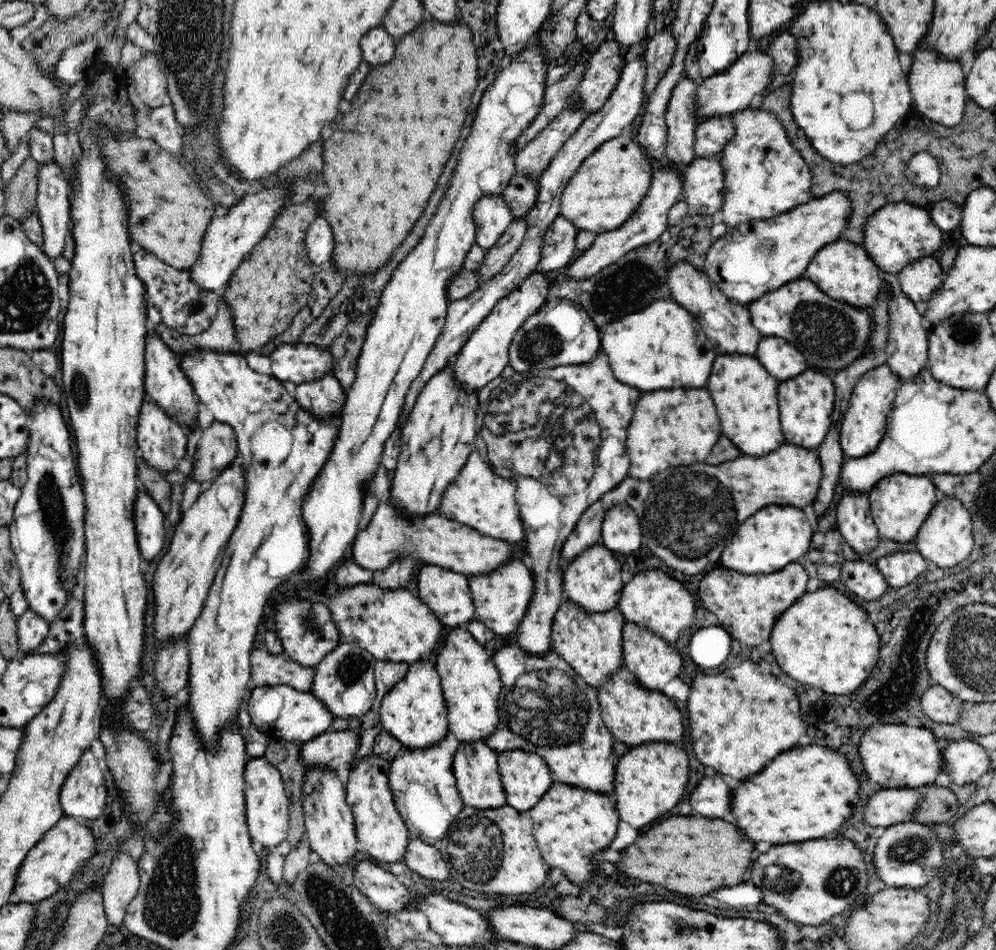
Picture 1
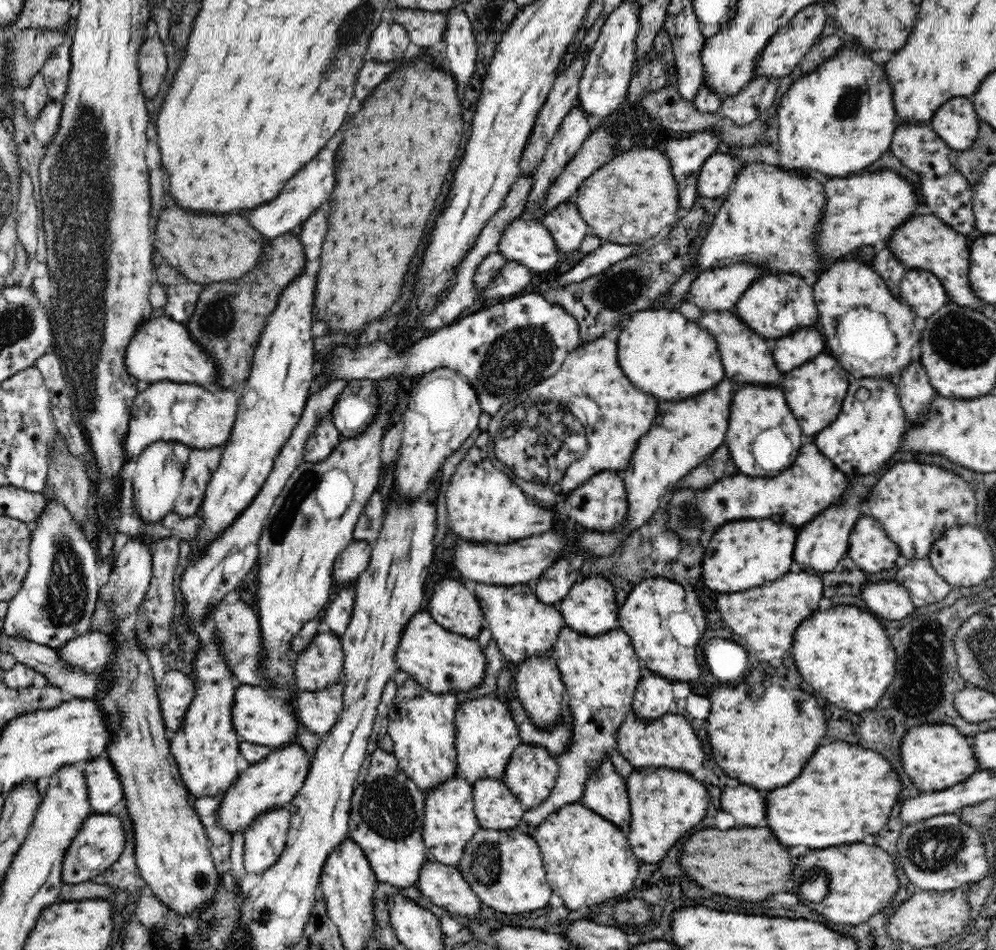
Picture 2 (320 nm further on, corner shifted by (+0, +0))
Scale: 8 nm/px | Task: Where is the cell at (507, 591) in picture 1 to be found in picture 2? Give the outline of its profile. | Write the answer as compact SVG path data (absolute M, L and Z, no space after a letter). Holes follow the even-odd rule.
M477 583L476 597L480 603L484 623L507 663L522 665L530 658L553 651L559 633L565 628L558 605L544 604L535 595L533 585L512 586Z

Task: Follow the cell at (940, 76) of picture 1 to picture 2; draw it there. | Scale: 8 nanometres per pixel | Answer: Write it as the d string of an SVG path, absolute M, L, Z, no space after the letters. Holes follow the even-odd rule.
M956 96L934 112L930 125L950 149L966 151L973 148L978 138L979 120L972 98Z

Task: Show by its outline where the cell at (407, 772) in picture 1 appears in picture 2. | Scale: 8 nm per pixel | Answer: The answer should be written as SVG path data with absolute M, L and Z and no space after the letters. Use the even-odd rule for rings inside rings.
M458 773L454 778L424 793L425 817L420 831L427 850L427 858L450 866L455 866L462 860L466 844L481 828L474 810L472 784L461 776Z

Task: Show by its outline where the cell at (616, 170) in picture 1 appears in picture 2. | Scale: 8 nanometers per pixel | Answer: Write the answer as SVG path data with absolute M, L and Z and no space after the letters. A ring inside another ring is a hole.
M654 148L634 149L614 156L611 162L596 170L572 198L576 203L581 218L588 224L591 234L600 237L604 242L614 242L622 246L645 244L656 239L658 234L668 231L680 220L681 214L676 214L680 208L680 193L678 184L674 179L669 159L654 150Z

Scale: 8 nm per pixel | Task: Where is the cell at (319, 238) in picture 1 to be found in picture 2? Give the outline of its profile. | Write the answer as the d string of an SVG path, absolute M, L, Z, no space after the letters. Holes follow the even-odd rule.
M324 210L314 212L314 216L310 215L301 227L299 239L305 255L308 260L314 260L322 254L322 244L324 244L326 230L328 230L328 212Z

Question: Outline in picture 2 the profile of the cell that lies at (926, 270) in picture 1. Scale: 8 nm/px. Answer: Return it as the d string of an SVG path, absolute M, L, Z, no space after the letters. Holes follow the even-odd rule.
M920 269L906 271L900 284L900 298L911 306L914 314L926 319L949 300L940 279Z

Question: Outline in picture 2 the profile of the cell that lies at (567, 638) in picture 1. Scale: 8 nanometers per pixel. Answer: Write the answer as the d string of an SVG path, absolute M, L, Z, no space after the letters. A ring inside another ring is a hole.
M565 627L557 637L553 647L556 665L565 684L572 715L571 741L558 756L558 776L551 793L533 809L527 809L515 829L522 834L534 835L536 828L558 808L566 804L581 802L586 780L603 762L602 758L611 756L616 749L618 728L633 706L634 694L643 665L626 632L613 629L606 634L594 637L580 634Z

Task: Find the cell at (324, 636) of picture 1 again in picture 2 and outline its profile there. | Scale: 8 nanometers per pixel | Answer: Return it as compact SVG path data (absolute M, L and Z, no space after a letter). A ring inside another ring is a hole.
M322 627L306 651L297 654L296 688L299 692L322 691L343 675L344 651L341 638Z

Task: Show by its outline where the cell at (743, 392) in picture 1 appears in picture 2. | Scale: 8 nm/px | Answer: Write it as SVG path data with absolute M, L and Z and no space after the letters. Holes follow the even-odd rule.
M742 386L742 388L736 390L733 398L734 404L732 404L732 410L730 410L730 428L728 428L724 444L728 447L730 456L740 473L754 478L766 478L779 473L764 470L756 464L751 448L754 438L764 430L774 430L774 428L782 430L782 428L786 428L786 438L792 442L794 452L799 452L802 445L812 441L811 438L802 433L800 423L798 423L796 417L792 416L792 412L790 412L790 408L784 400L784 392L780 388Z

